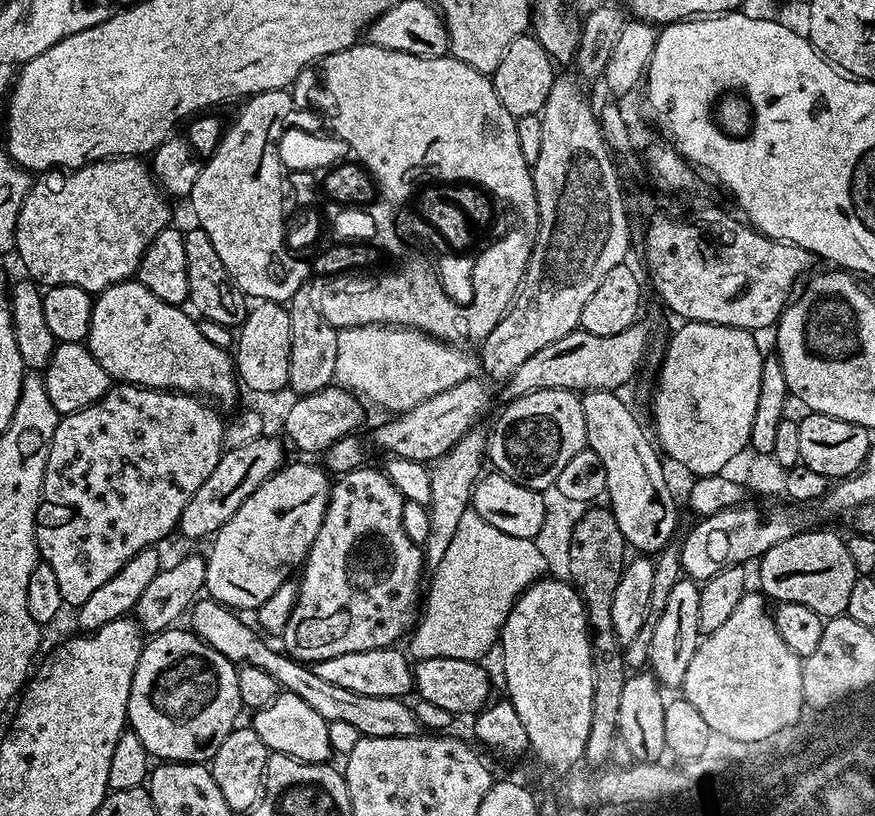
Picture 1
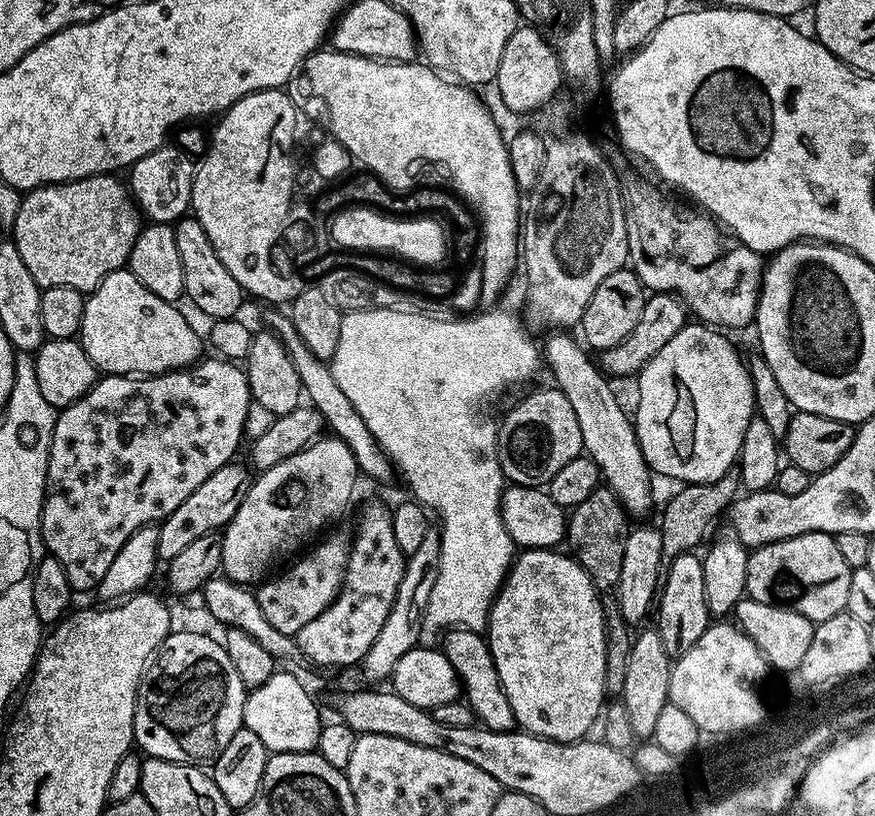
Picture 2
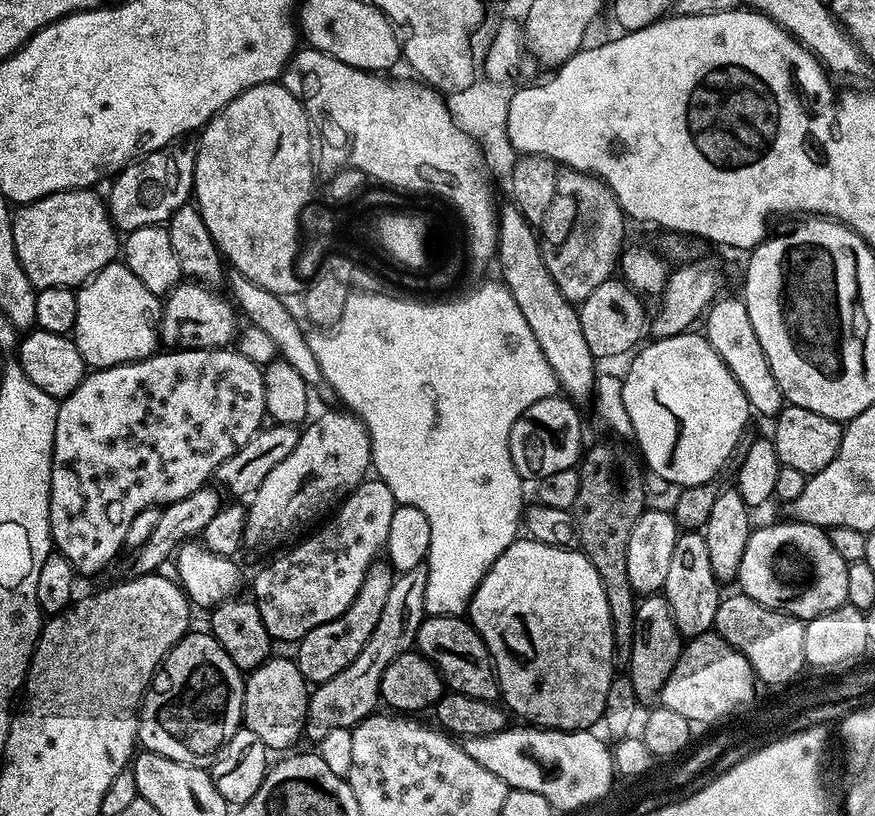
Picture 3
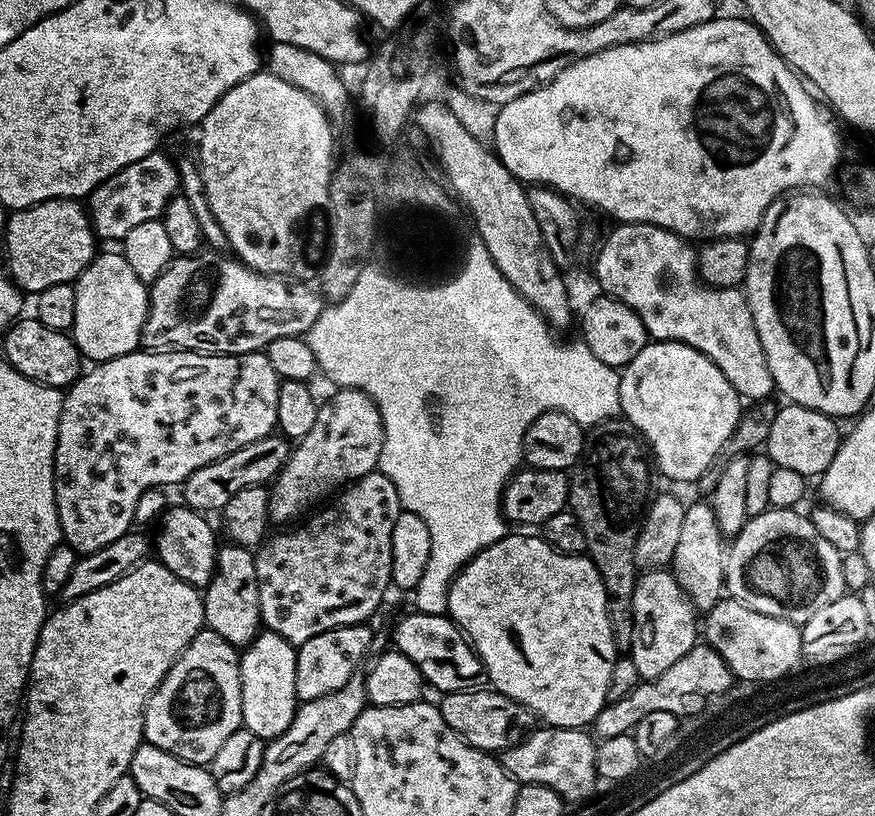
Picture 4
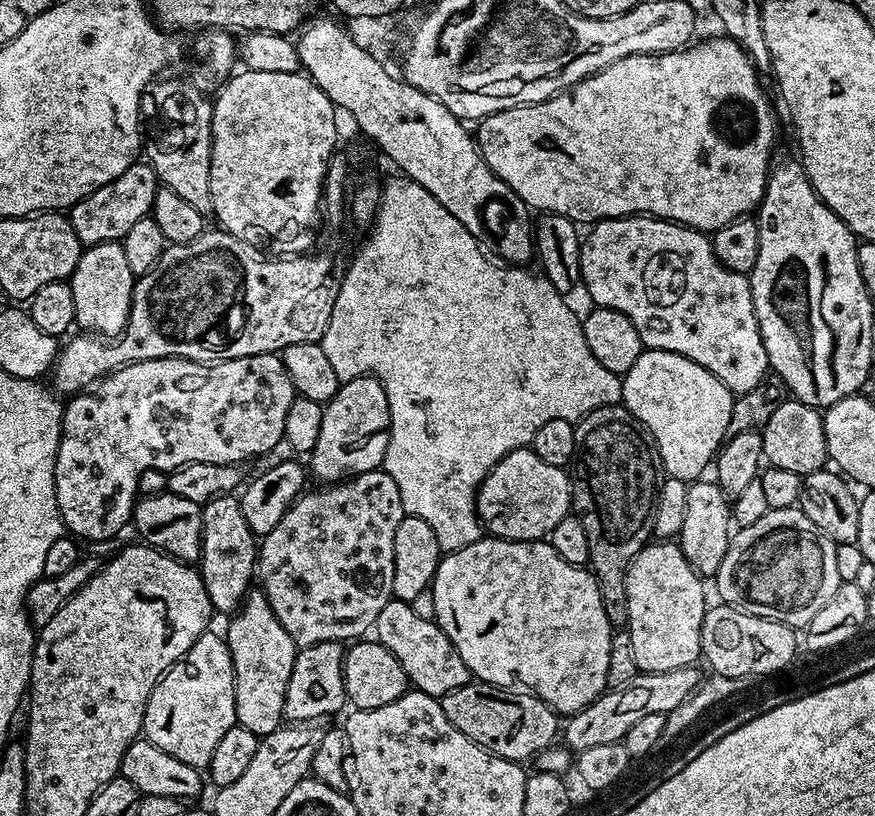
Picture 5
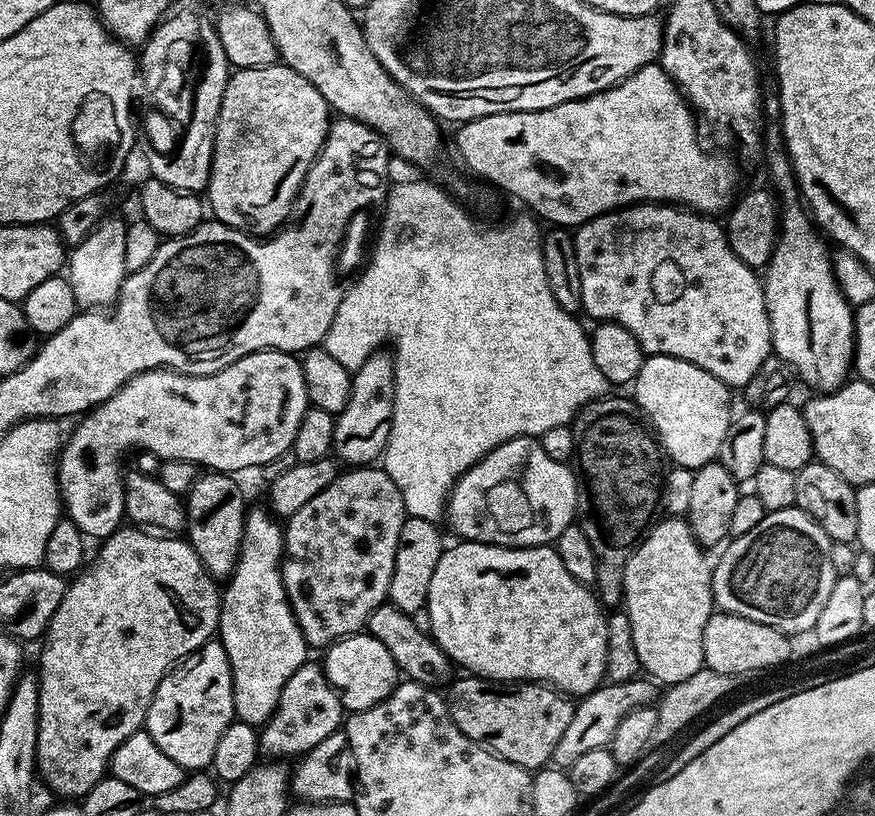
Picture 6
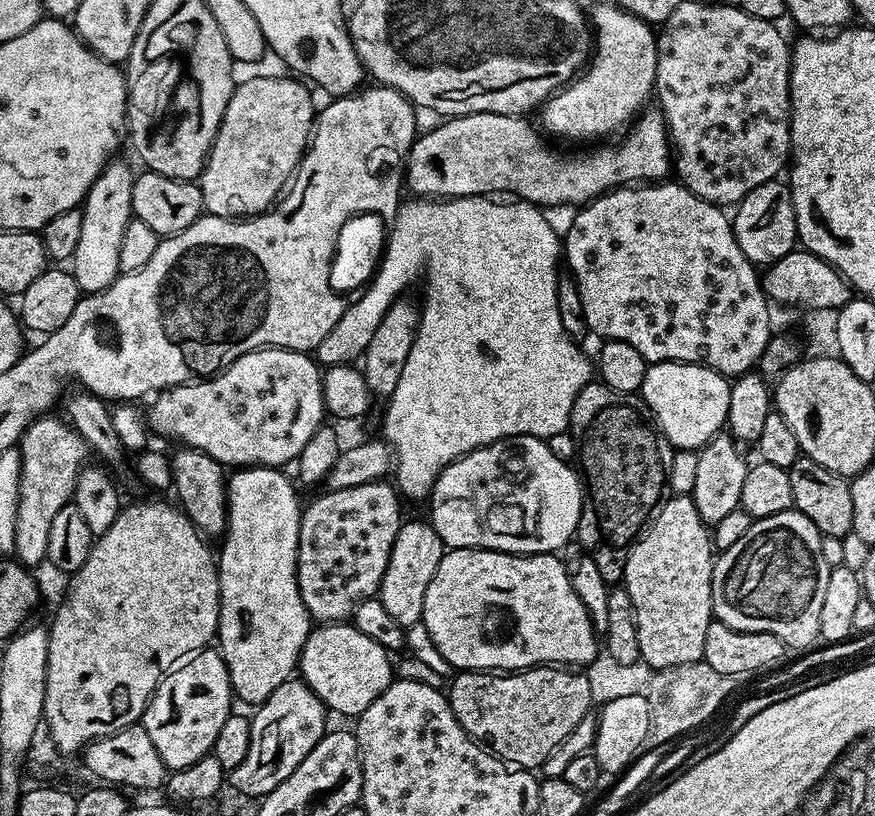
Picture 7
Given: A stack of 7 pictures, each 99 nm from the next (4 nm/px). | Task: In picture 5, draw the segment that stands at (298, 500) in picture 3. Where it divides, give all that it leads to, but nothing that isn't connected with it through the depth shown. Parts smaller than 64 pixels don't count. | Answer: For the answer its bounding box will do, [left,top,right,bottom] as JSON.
[310,376,392,486]

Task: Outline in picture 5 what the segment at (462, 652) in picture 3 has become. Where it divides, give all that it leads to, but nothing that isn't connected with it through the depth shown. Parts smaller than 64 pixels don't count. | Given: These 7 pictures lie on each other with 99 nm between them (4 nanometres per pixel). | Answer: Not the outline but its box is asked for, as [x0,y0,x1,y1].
[374,598,473,698]

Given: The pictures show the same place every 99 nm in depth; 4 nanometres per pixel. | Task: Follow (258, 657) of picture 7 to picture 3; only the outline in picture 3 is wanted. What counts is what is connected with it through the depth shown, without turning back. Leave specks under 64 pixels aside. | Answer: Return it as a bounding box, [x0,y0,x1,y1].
[243,654,310,750]

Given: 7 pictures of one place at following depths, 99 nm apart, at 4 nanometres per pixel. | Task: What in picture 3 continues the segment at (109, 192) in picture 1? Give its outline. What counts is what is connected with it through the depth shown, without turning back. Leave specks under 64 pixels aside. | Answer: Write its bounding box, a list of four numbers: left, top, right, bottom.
[12,188,118,290]

